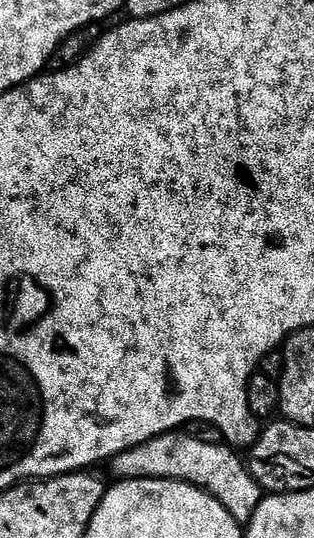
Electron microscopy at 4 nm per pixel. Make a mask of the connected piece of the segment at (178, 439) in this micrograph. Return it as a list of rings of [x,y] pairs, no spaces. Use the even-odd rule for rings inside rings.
[[[185,430],[165,432],[150,440],[120,452],[111,461],[118,481],[122,480],[178,480],[201,488],[224,506],[239,522],[247,522],[263,499],[263,489],[249,473],[246,461],[241,460],[232,447],[224,443],[212,444],[197,436],[188,436]],[[237,455],[237,456],[236,456]]]

